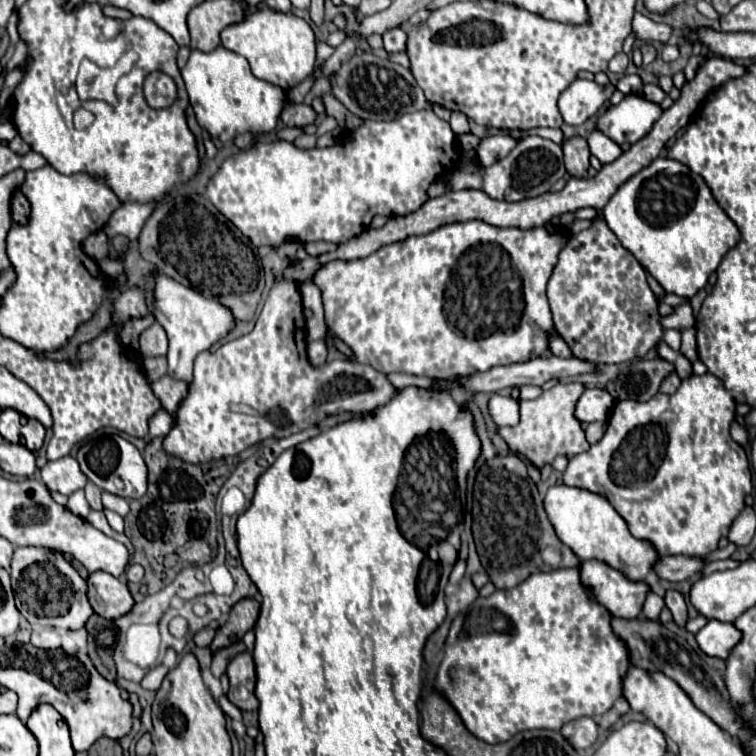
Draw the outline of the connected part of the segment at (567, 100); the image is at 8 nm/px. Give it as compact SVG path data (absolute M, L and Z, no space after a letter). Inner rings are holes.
M576 79L570 83L560 99L558 99L558 109L568 125L582 125L588 117L596 115L598 109L604 105L606 99L610 99L614 87L600 87L594 81L586 79Z

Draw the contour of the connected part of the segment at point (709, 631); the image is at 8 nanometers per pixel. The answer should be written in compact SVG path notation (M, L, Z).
M708 621L698 633L696 633L696 643L698 647L710 655L710 657L720 657L724 659L730 651L732 645L740 641L740 631L732 623L720 623L720 621Z

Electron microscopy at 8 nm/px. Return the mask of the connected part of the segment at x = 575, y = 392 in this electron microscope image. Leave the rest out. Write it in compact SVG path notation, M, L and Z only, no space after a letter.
M558 383L534 401L520 401L520 423L516 427L500 427L498 433L504 437L510 449L524 453L536 467L552 463L552 459L560 453L574 457L590 447L580 427L580 421L576 421L572 413L582 391L584 387L580 383Z

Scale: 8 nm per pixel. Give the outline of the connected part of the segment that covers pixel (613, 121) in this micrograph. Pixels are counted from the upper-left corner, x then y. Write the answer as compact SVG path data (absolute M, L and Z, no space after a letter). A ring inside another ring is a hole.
M626 95L622 103L610 105L606 113L596 119L596 129L618 145L632 145L650 133L660 115L660 105L644 99L642 95Z

